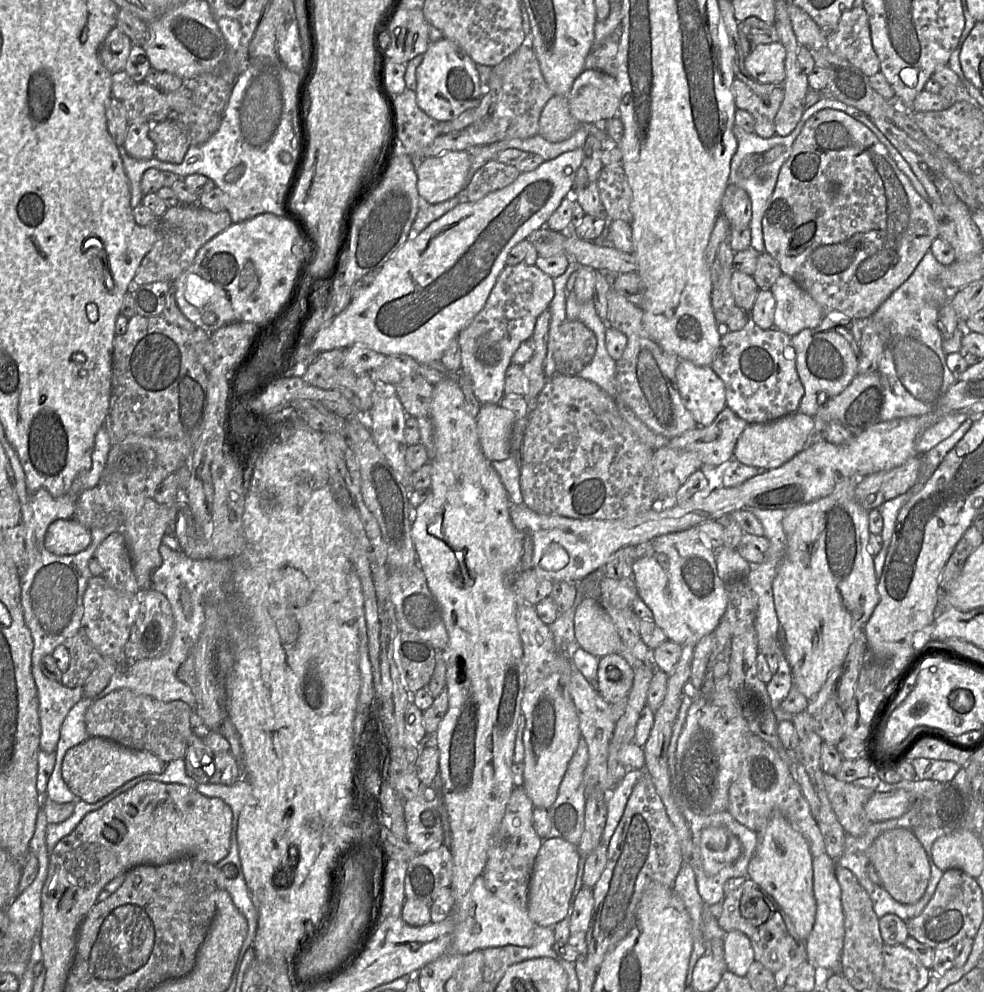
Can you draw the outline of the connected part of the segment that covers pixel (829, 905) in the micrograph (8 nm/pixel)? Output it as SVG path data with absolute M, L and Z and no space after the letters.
M827 853L812 858L813 891L816 900L816 916L811 933L805 940L808 961L815 967L839 970L844 946L844 914L841 902L841 889L836 878L836 861Z

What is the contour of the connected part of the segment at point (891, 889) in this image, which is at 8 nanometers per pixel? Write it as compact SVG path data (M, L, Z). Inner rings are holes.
M894 828L880 834L868 849L869 864L881 879L881 885L902 904L915 904L925 893L931 867L926 851L913 831L908 828Z

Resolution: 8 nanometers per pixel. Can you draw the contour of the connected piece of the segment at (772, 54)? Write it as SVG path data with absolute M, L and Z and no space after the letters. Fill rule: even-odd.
M780 41L760 44L744 60L747 72L759 83L782 84L786 50Z

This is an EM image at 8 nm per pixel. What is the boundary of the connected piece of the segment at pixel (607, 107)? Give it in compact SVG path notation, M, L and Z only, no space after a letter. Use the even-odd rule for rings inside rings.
M583 69L565 96L571 116L579 123L619 118L620 90L615 79L600 70Z

